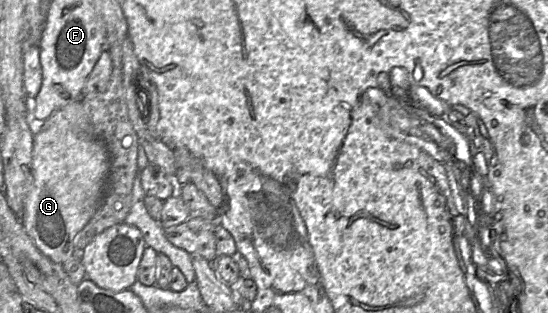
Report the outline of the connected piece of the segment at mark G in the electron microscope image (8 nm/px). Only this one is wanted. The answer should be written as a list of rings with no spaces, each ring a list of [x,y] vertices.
[[[80,99],[53,112],[33,135],[33,184],[25,197],[21,222],[39,251],[54,263],[63,264],[75,253],[74,238],[96,212],[109,168],[107,147],[95,134]]]

